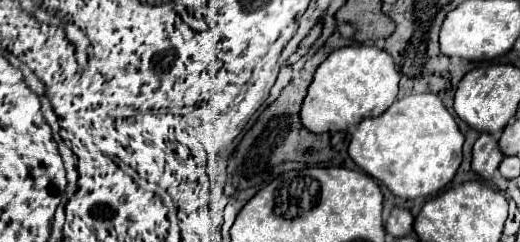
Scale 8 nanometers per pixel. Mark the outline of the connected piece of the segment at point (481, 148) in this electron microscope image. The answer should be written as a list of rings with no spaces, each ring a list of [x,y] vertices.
[[[482,133],[478,137],[478,141],[474,143],[474,159],[472,159],[472,169],[484,177],[484,179],[492,179],[494,171],[498,169],[500,161],[504,159],[500,147],[498,147],[498,141],[488,135],[488,133]]]

